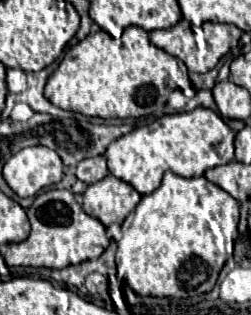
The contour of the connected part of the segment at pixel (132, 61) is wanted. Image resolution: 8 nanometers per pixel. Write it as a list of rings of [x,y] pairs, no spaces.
[[[138,26],[126,28],[118,41],[112,39],[108,33],[98,31],[88,35],[78,45],[70,47],[60,61],[58,69],[50,75],[44,97],[60,109],[78,111],[88,117],[102,117],[102,119],[138,119],[146,115],[164,115],[164,105],[170,93],[175,89],[186,90],[191,87],[188,71],[184,63],[150,42],[150,33]]]

